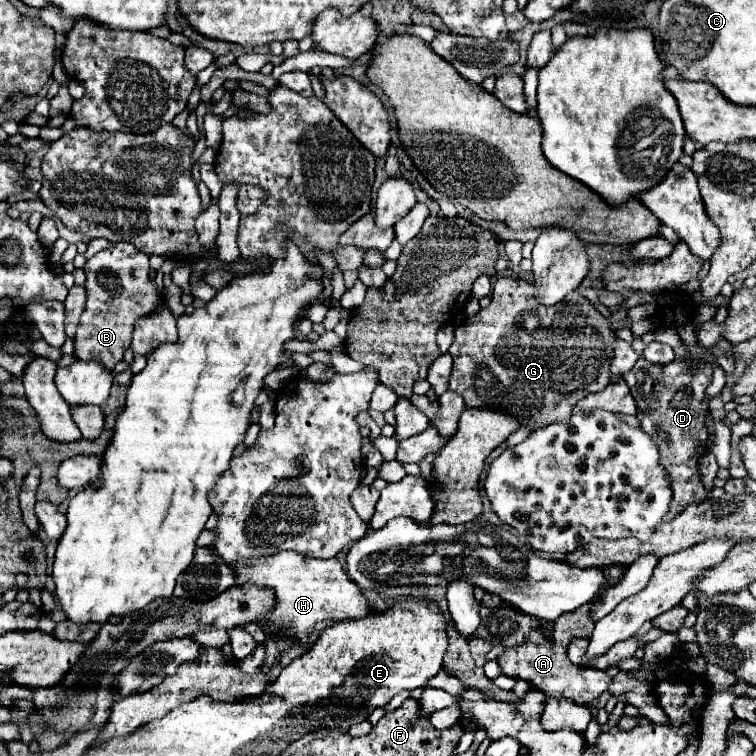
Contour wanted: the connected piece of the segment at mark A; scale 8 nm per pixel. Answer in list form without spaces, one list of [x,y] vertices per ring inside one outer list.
[[[588,603],[586,607],[578,607],[578,611],[572,611],[570,615],[560,615],[554,621],[554,629],[550,637],[546,637],[542,629],[534,629],[530,631],[530,635],[526,635],[526,641],[522,645],[504,649],[504,653],[498,657],[500,671],[508,677],[524,679],[526,683],[530,683],[530,687],[538,687],[538,691],[542,691],[546,697],[568,699],[578,705],[590,705],[592,701],[596,701],[604,691],[608,691],[608,687],[612,685],[612,677],[594,667],[572,665],[566,651],[570,639],[592,635],[596,621],[590,615],[590,607],[592,603]]]

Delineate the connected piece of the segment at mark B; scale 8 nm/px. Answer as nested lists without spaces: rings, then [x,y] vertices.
[[[118,241],[110,249],[90,257],[84,265],[84,273],[88,301],[74,337],[76,357],[84,361],[94,359],[108,369],[114,369],[114,365],[122,361],[124,351],[130,347],[132,329],[138,315],[148,315],[154,311],[154,307],[158,307],[160,293],[148,277],[148,255],[126,241]]]

